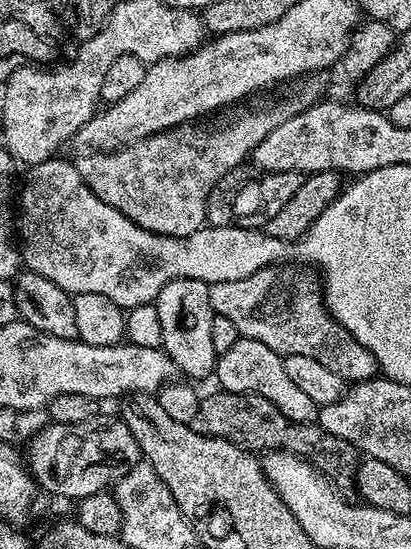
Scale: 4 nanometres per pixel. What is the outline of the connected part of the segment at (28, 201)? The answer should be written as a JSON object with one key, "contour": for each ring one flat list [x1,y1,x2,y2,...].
{"contour":[[52,157,45,162,30,165,26,169,26,176,21,186,21,194,17,196,17,236,19,239,19,249,21,253,21,260,24,267,28,271,35,273,41,273,43,277,49,278,57,286,61,286,63,290,70,293,72,296,79,295,81,293,95,293,104,294,110,301,118,305,124,310,130,310,132,308,138,308,141,305,154,303,156,297,159,296,161,290,175,280,195,280,204,281,208,286,221,282,221,278,226,278,227,281,233,281,235,270,229,268,229,258,217,258,217,226,204,226,194,231,193,234,185,236,169,236,159,235,153,231,147,231,143,227,137,226,132,220,121,214,113,206,109,206,108,203,104,203,101,199,97,198,91,188,84,179,81,178,78,167,71,161,71,163,65,160,59,160,60,157]]}

